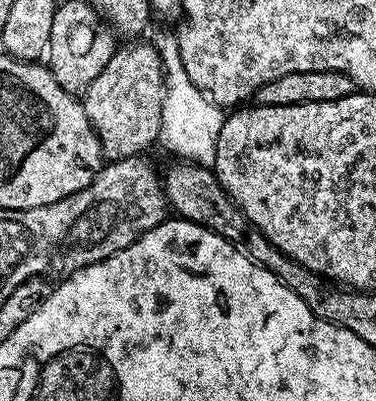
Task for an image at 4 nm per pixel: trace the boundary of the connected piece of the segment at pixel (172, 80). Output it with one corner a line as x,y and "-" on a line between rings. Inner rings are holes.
172,32
159,34
155,38
155,44
161,61
165,64
165,98
161,116
160,144
165,144
174,153
174,158
212,167
215,163
219,131
225,122
222,106
207,99
207,95
203,95
203,91
199,91
199,87
191,83
191,75
187,75
187,67
183,67
177,39

